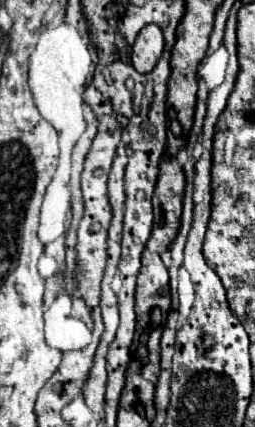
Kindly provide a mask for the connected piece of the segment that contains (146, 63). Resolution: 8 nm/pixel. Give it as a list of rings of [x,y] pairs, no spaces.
[[[156,24],[144,26],[132,46],[132,66],[140,74],[152,72],[152,68],[156,66],[156,62],[162,56],[162,50],[164,50],[162,30]]]

